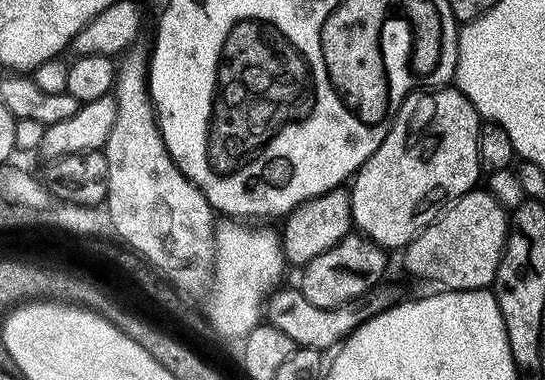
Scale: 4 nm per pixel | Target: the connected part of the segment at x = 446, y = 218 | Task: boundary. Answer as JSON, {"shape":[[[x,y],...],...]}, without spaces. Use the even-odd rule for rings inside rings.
{"shape":[[[490,191],[468,192],[405,245],[405,268],[421,280],[438,280],[441,283],[438,285],[445,290],[462,292],[489,288],[503,258],[509,225],[510,213]]]}

